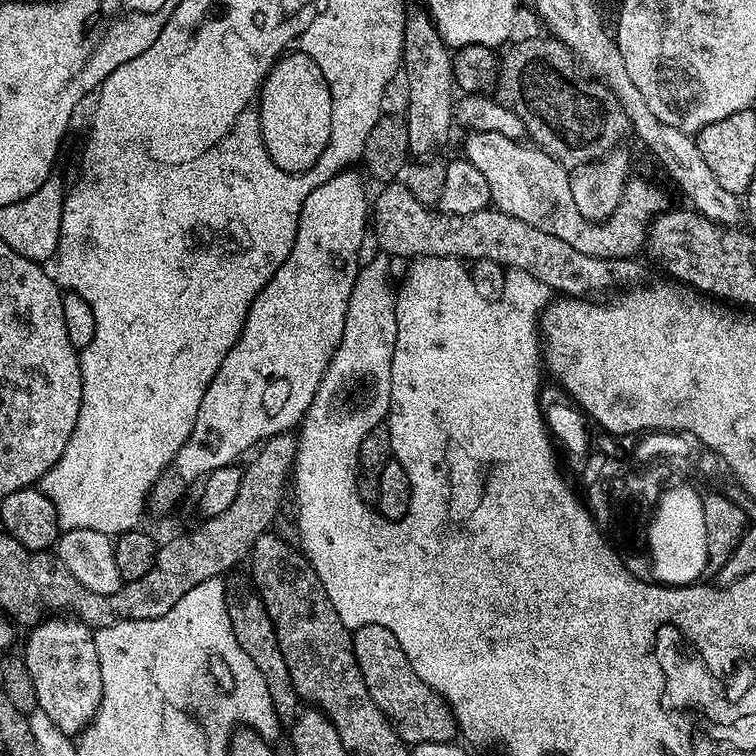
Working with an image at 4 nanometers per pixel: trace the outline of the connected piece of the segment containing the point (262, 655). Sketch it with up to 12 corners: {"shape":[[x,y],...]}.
{"shape":[[247,575],[224,593],[234,638],[266,681],[274,714],[295,721],[292,685],[274,622]]}

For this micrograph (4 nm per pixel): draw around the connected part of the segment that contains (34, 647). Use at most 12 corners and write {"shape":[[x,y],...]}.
{"shape":[[44,618],[22,655],[36,707],[75,737],[102,702],[93,629]]}

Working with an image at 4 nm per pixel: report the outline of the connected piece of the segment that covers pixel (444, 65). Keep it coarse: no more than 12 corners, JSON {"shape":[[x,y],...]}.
{"shape":[[423,7],[404,18],[410,153],[454,127],[452,57]]}

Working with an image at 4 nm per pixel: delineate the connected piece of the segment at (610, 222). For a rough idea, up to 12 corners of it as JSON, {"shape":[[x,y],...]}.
{"shape":[[469,131],[463,155],[492,204],[603,260],[645,247],[669,207],[648,180],[582,218],[569,169],[540,148]]}

